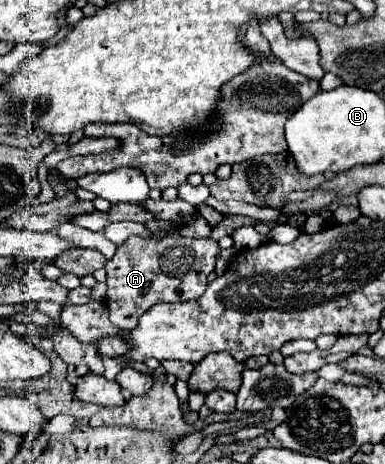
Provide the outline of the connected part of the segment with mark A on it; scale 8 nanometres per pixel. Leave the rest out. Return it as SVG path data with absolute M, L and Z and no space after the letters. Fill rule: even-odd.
M178 233L168 237L128 237L118 247L116 255L106 261L106 303L110 307L110 321L122 331L132 331L138 317L156 303L176 303L202 297L208 285L206 275L214 271L218 251L218 241L212 237L190 239Z

